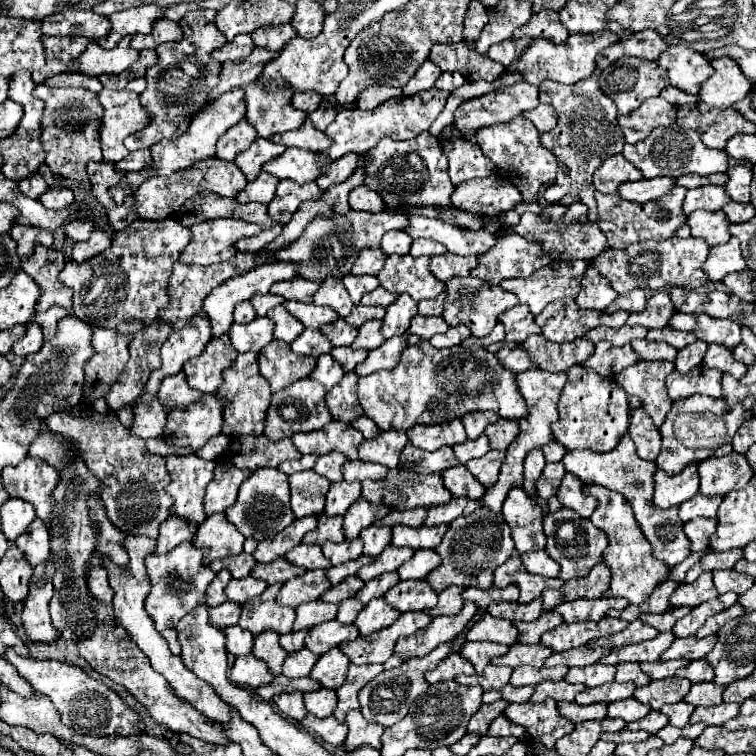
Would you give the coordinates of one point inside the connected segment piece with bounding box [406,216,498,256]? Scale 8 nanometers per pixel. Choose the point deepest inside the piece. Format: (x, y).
(464, 242)

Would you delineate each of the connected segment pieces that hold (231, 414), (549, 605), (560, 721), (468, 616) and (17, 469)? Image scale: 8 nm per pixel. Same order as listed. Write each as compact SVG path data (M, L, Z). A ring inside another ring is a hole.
M256 352L238 354L232 368L224 370L222 376L224 376L224 382L218 390L218 394L228 398L228 404L224 410L222 432L226 436L246 436L246 434L260 436L264 432L264 420L266 420L266 412L270 408L272 390L268 390L268 382L264 382L264 378L260 378L258 354Z
M600 560L586 578L566 582L558 590L552 590L552 588L544 590L542 594L544 610L554 610L558 604L576 600L576 598L600 598L604 590L608 590L610 580L612 580L612 570L604 560Z
M544 700L540 704L508 704L504 716L508 716L508 720L514 724L524 726L524 730L532 738L544 742L544 746L554 746L558 738L574 730L572 720L560 716L556 700Z
M464 602L462 610L458 614L454 614L454 616L436 616L424 630L418 630L416 634L412 634L408 638L400 638L394 652L400 654L404 660L408 660L410 656L430 654L440 644L450 642L460 632L464 632L478 610L480 608L476 606L476 602Z
M24 458L20 466L8 466L2 470L4 488L10 496L22 498L36 508L36 516L46 524L52 520L54 498L52 492L58 486L58 470L38 458Z

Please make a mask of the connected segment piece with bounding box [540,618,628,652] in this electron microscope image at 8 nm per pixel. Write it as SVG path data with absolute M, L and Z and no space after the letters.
M602 618L600 622L582 622L582 624L562 624L554 630L548 630L542 636L542 644L552 648L554 652L566 652L570 648L584 646L590 640L616 634L624 630L628 622L622 618Z

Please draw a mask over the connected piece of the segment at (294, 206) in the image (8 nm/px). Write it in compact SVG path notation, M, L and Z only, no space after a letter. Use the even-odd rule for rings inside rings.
M280 180L276 198L268 204L268 216L282 226L290 222L292 214L298 210L298 206L306 200L318 200L322 196L322 190L316 182L308 184L296 184L292 180Z

